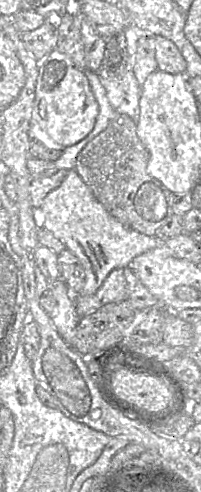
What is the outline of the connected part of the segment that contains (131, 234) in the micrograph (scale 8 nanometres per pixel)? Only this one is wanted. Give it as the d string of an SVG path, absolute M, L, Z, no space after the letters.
M74 169L58 188L48 193L37 211L41 226L58 238L83 266L85 284L77 296L94 294L113 269L128 267L136 256L161 244L155 236L132 230L110 215Z

